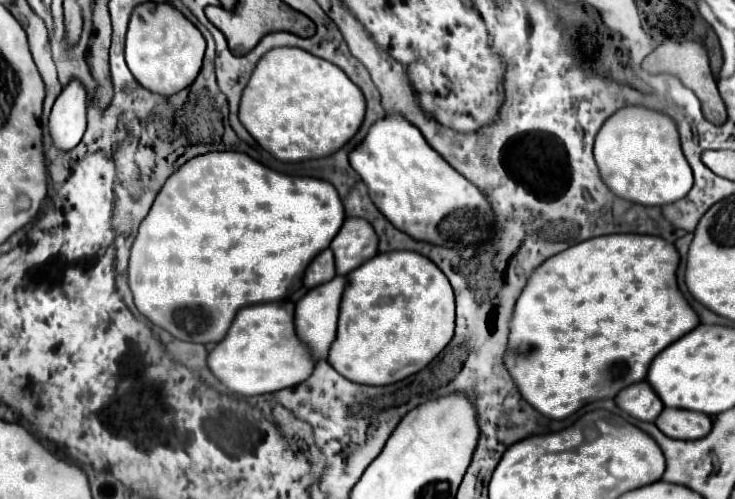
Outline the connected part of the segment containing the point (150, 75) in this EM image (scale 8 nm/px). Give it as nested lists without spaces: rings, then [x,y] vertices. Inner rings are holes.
[[[146,1],[140,3],[130,15],[126,33],[126,63],[136,81],[148,91],[174,95],[188,87],[202,67],[204,49],[206,41],[202,33],[170,3]]]

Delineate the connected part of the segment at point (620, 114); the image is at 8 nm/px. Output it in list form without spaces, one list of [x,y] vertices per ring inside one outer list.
[[[626,105],[604,121],[596,135],[594,159],[612,193],[646,207],[662,207],[686,197],[694,183],[690,165],[680,147],[676,123],[660,111],[640,105]]]

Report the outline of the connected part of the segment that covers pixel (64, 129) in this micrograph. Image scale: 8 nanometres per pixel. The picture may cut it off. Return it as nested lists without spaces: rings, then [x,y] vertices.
[[[72,79],[62,87],[52,113],[50,113],[50,135],[58,149],[74,149],[86,131],[86,89],[78,79]]]

